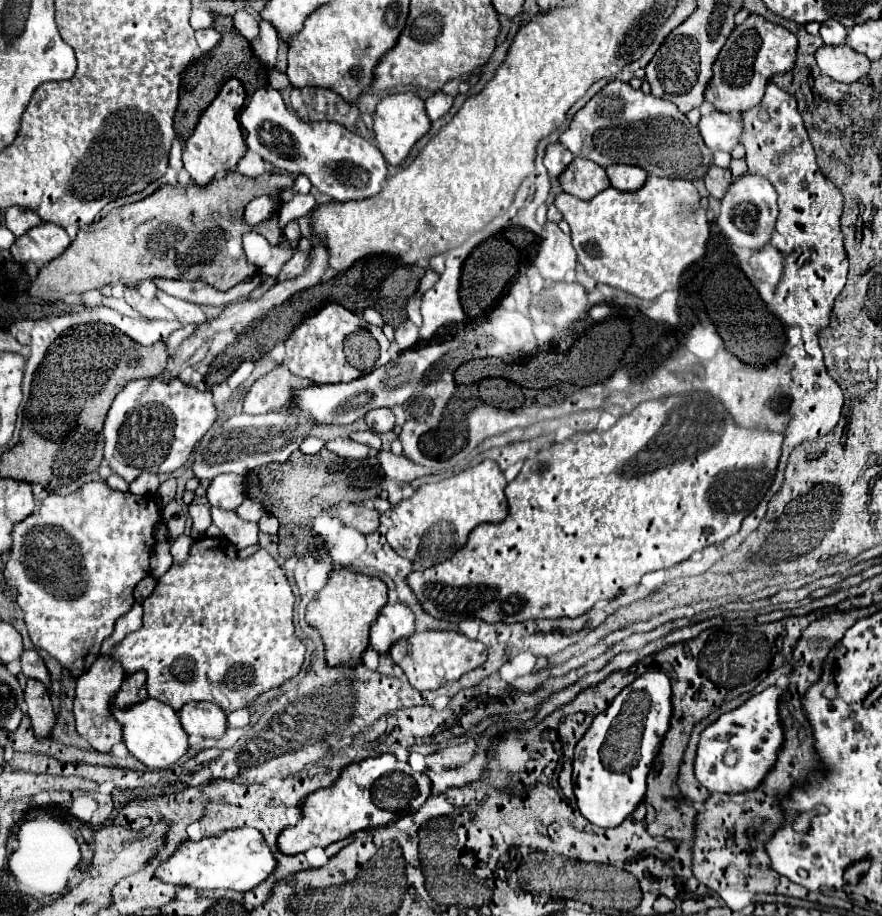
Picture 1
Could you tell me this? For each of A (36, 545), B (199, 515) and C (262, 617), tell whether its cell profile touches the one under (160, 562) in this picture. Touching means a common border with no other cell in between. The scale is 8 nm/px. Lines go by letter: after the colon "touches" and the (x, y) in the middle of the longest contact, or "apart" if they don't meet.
A: touches (150, 557)
B: apart
C: touches (166, 571)

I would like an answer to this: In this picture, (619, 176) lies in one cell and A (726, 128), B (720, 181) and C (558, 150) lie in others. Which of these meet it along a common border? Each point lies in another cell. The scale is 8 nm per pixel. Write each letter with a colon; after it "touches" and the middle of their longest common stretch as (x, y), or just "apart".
A: apart
B: apart
C: apart

